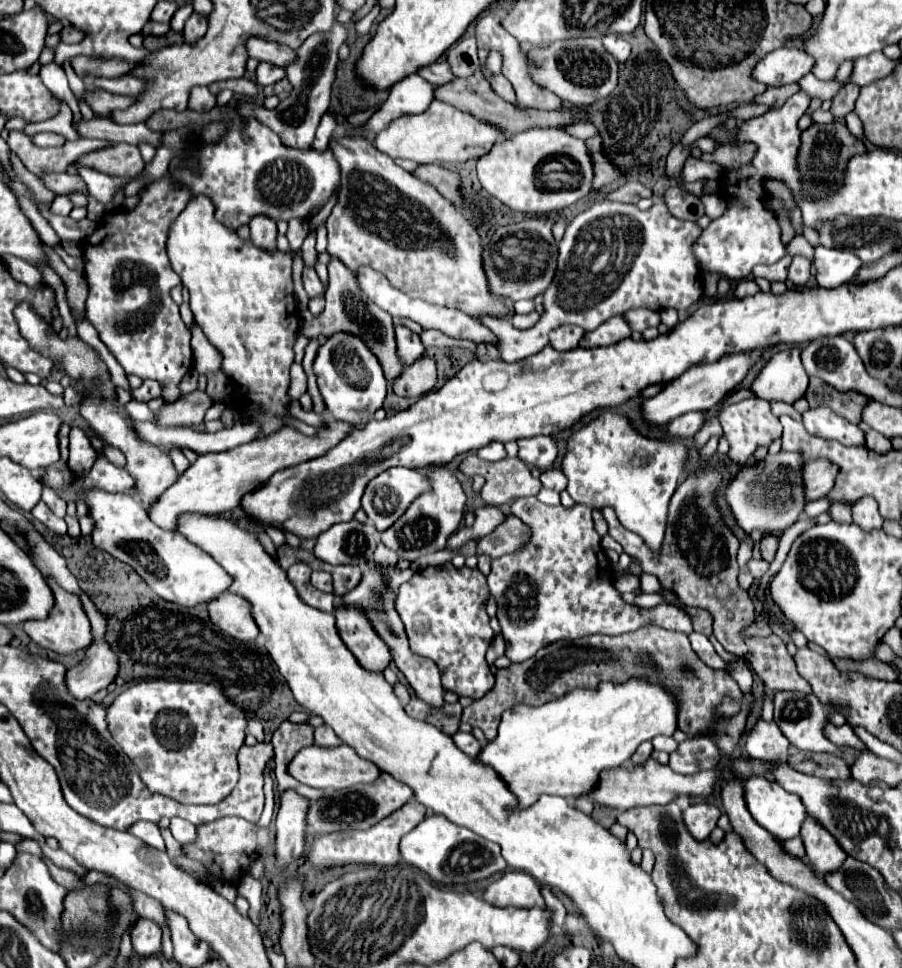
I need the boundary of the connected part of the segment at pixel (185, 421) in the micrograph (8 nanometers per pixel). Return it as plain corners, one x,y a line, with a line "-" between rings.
195,390
167,406
161,406
159,412
155,412
155,424
157,426
181,426
181,428
199,426
203,422
205,410
211,404
213,402
205,392

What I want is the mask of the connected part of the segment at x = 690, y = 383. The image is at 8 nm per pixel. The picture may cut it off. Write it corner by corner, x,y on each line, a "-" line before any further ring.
753,350
753,352
741,352
741,354
727,354
721,360
713,362
713,364
699,364
699,366
691,366
691,370
687,370
683,376
667,382
661,392
653,398
645,398
639,406
643,418
647,420
649,426
661,426
667,424
687,412
695,412
695,410
711,410
715,408
731,390
737,388
737,384
745,378
745,374
749,372
749,368
755,364
755,360
763,354
763,350

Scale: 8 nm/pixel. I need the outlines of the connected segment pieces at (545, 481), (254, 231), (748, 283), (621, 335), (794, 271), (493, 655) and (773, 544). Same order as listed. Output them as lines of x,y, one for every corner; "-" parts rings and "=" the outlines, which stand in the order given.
559,468
545,470
539,480
541,480
541,484
543,484
545,488
551,488
551,490
558,492
563,491
567,486
567,478
565,478
565,474
563,474
=
255,216
249,224
251,242
263,250
277,250
277,224
267,216
=
745,278
745,280
741,280
741,282
737,284
735,296
739,296
739,298
745,298
745,296
753,296
753,294
757,294
757,292
759,292
759,286
757,286
753,280
=
615,316
607,322
603,322
599,328
585,332
579,346
581,348
597,348
597,346
609,346
619,340
625,340
631,336
631,326
623,316
=
793,256
791,268
789,268
789,280
795,286
805,286
811,276
811,260
805,256
=
495,636
493,638
493,642
491,642
491,648
487,650
487,664
491,666
497,658
501,658
503,654
505,654
505,642
503,642
503,638
501,636
=
763,536
763,540
761,540
761,554
763,554
763,560
773,562
775,552
777,552
777,546
779,546
779,536

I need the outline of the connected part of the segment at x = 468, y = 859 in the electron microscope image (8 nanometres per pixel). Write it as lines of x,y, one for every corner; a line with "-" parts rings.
429,814
415,830
405,834
399,844
401,860
407,864
417,866
423,870
431,880
439,884
463,884
463,882
475,882
483,880
495,872
503,872
507,868
507,862
503,860
499,846
477,836
475,832
455,826
453,822
447,822
447,818

